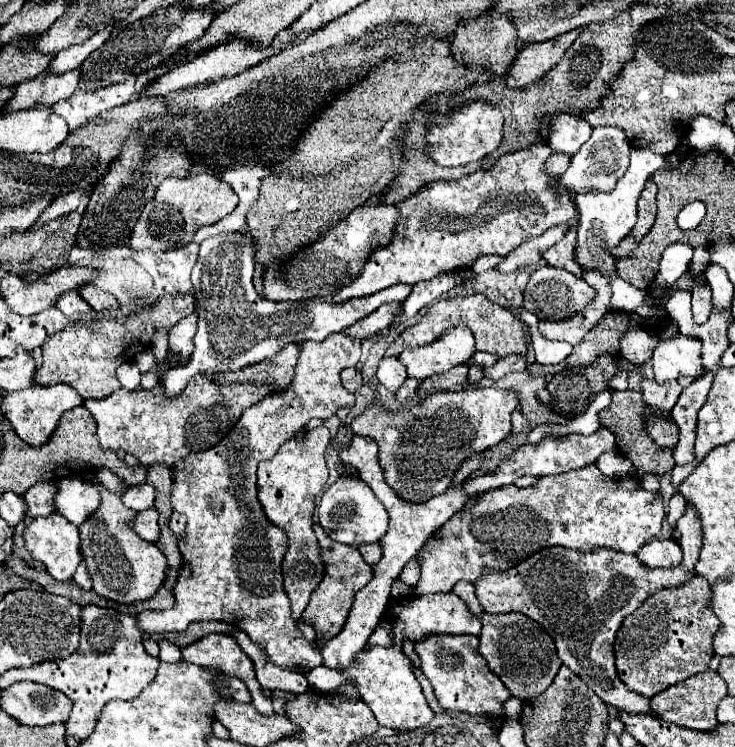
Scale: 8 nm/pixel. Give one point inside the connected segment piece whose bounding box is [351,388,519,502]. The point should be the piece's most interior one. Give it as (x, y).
(420, 447)

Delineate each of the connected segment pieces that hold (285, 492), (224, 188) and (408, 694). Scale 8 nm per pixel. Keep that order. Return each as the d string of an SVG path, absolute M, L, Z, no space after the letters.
M325 426L313 428L311 432L307 432L305 440L297 442L293 438L285 442L271 460L261 462L257 468L257 498L263 506L263 512L271 524L279 526L287 534L287 552L281 568L283 568L283 586L291 600L295 620L301 618L303 610L307 608L311 592L319 586L325 572L325 566L319 556L319 544L313 532L313 510L315 510L315 498L329 478L329 470L323 458L329 440L331 436Z
M197 174L189 178L167 178L157 188L155 196L143 208L137 224L131 232L131 246L135 250L171 250L187 246L199 226L215 224L217 220L231 214L237 206L237 194L233 188L213 174Z
M371 646L369 650L363 648L361 652L355 654L355 660L349 664L347 670L337 671L321 665L315 670L307 672L305 676L313 688L317 688L317 690L323 688L325 692L333 692L346 683L353 684L357 688L361 700L373 710L377 722L385 728L415 730L415 728L421 728L427 722L431 722L431 718L435 716L435 712L429 708L429 704L421 692L421 684L417 682L409 660L397 646L393 646L393 648Z

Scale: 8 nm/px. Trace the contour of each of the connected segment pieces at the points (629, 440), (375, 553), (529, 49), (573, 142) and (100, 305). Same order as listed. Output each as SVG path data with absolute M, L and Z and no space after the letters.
M623 390L623 392L613 392L611 394L611 404L599 412L599 418L607 430L615 434L617 440L617 450L627 456L633 462L633 468L639 476L643 474L657 474L663 476L673 470L675 460L673 460L673 448L659 448L647 434L645 430L645 400L643 394L637 390Z
M379 542L375 544L365 544L365 546L359 546L359 552L363 556L363 560L371 566L375 566L379 562L379 556L383 556L383 552L379 552Z
M571 30L557 38L525 46L515 56L515 62L505 76L509 88L523 88L527 84L533 84L535 80L541 80L555 66L555 62L563 58L565 50L575 42L577 36L579 32Z
M553 114L549 128L549 146L553 152L575 154L591 136L591 126L587 120L573 114Z
M91 284L79 288L79 294L81 294L91 306L97 306L99 312L107 312L109 308L115 308L115 304L109 302L109 294L105 294L105 292L101 292L101 290L95 290L95 286L91 286Z

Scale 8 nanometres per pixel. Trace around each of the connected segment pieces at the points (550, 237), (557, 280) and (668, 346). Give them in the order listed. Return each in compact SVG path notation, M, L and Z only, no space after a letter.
M561 224L557 228L547 230L541 236L535 236L531 240L525 240L521 246L517 246L515 250L511 250L505 260L495 268L499 274L509 274L513 270L519 270L523 266L535 266L537 260L541 258L541 252L547 250L549 246L553 246L555 242L559 242L563 238L563 234L567 232L567 226Z
M543 266L537 268L529 282L527 282L527 290L523 292L525 296L525 308L529 312L533 312L539 320L561 320L567 314L575 314L579 312L585 304L589 304L595 298L595 290L579 276L563 270L563 268L553 268L553 266Z
M683 334L673 336L671 340L659 342L653 352L653 366L655 366L655 380L677 380L681 376L701 378L703 364L701 364L701 342L697 338L689 338Z

